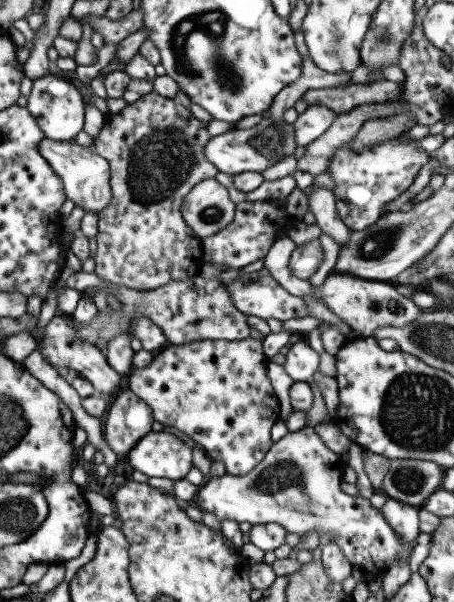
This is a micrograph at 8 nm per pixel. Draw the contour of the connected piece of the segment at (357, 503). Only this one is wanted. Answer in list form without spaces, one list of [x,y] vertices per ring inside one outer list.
[[[305,425],[293,432],[287,432],[278,441],[273,442],[265,452],[263,459],[245,475],[234,476],[223,474],[220,478],[209,478],[204,484],[198,486],[195,499],[190,501],[202,512],[213,513],[220,521],[233,519],[237,524],[246,521],[251,525],[275,523],[285,529],[286,533],[295,533],[304,536],[309,531],[317,531],[318,535],[325,532],[333,534],[333,540],[341,553],[351,565],[358,565],[367,577],[367,582],[375,579],[377,575],[384,575],[385,570],[395,562],[403,560],[409,563],[411,549],[405,547],[403,541],[393,534],[380,509],[373,509],[368,499],[344,493],[339,484],[342,479],[346,462],[341,455],[333,453],[312,427]]]

